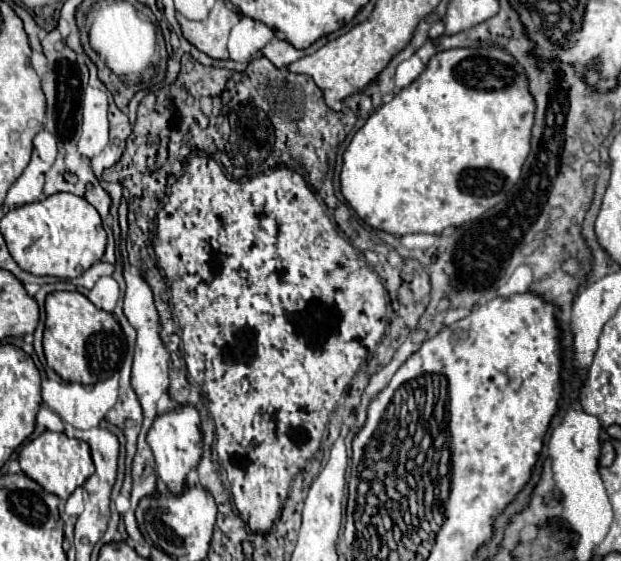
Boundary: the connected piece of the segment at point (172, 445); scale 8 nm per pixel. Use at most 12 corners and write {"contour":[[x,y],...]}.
{"contour":[[199,411],[157,415],[147,431],[159,477],[177,495],[199,463]]}

